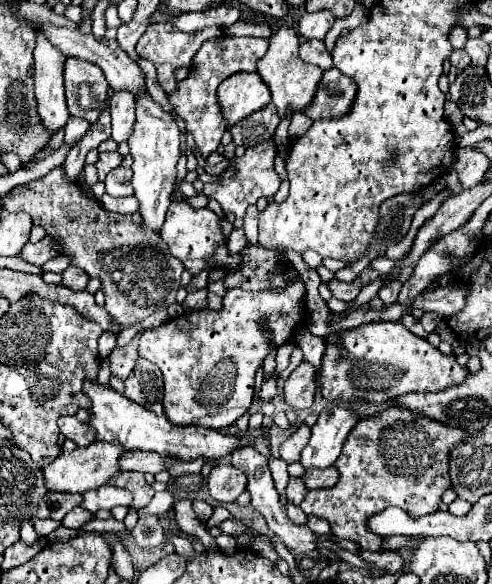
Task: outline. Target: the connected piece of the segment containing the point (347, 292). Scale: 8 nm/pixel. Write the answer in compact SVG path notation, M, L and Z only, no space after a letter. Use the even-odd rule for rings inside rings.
M369 267L365 273L361 273L361 275L359 275L357 279L353 279L351 283L341 283L341 281L333 279L333 281L329 281L329 283L327 283L327 287L331 289L333 297L337 297L337 299L341 299L341 301L347 301L347 303L351 303L351 301L355 301L355 297L359 295L361 287L363 287L365 283L373 281L375 277L377 277L375 269L371 269L371 267Z

